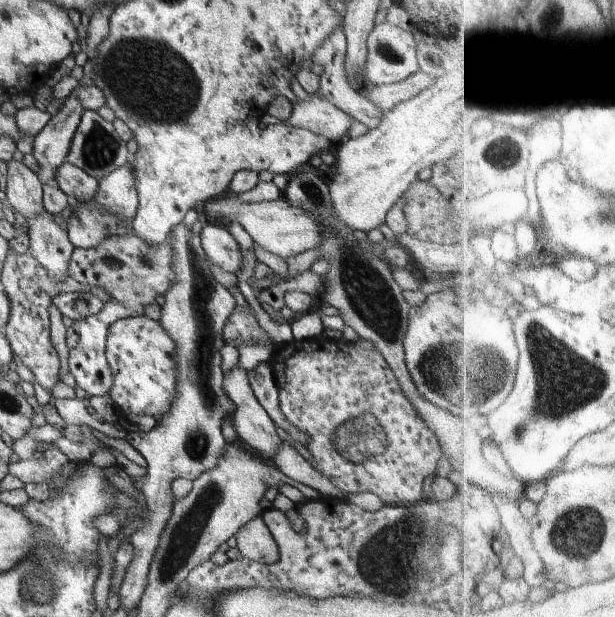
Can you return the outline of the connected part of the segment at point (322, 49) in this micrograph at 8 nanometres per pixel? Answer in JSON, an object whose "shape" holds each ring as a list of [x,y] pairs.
{"shape":[[[341,23],[326,40],[320,42],[320,46],[313,52],[312,59],[320,64],[323,71],[320,78],[320,92],[324,99],[328,100],[330,104],[336,106],[340,110],[343,110],[346,114],[353,116],[356,120],[370,126],[370,128],[378,128],[380,126],[380,116],[374,108],[374,104],[370,104],[370,114],[368,114],[368,104],[366,100],[360,96],[360,91],[352,89],[348,84],[348,78],[346,78],[346,72],[344,72],[343,59],[346,58],[347,52],[347,38],[344,34],[343,24]]]}

